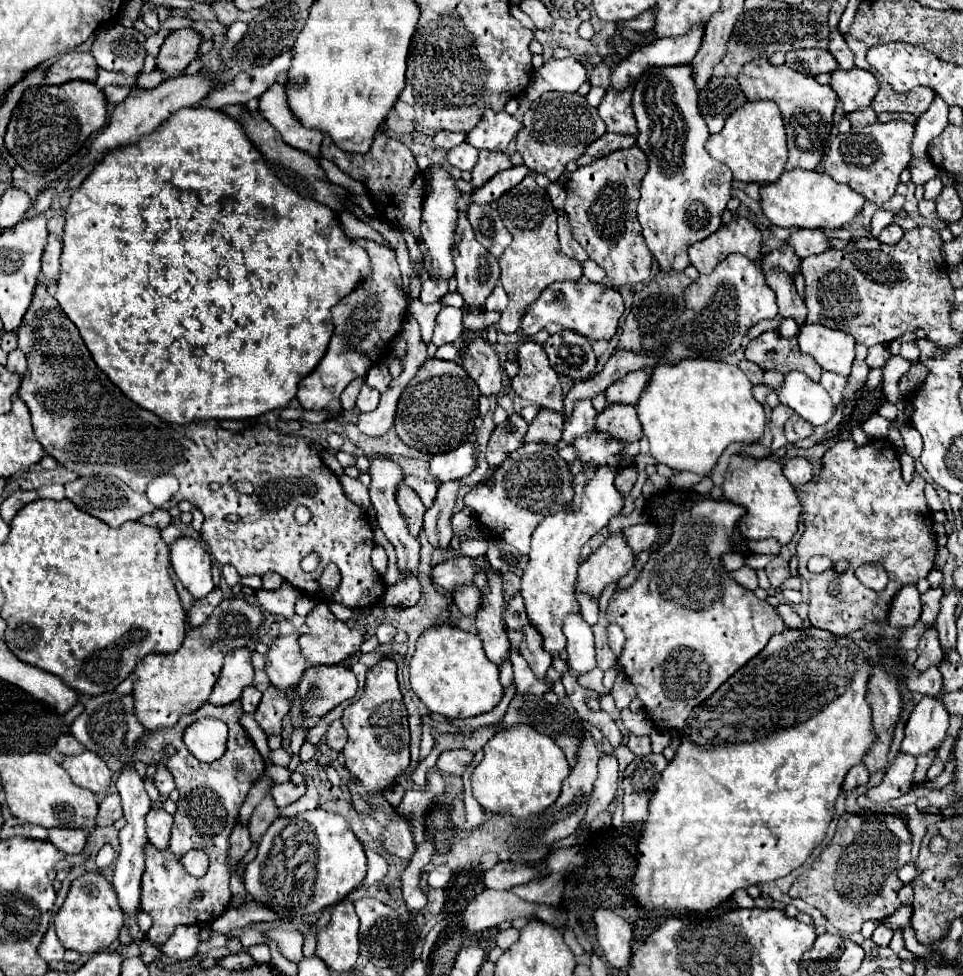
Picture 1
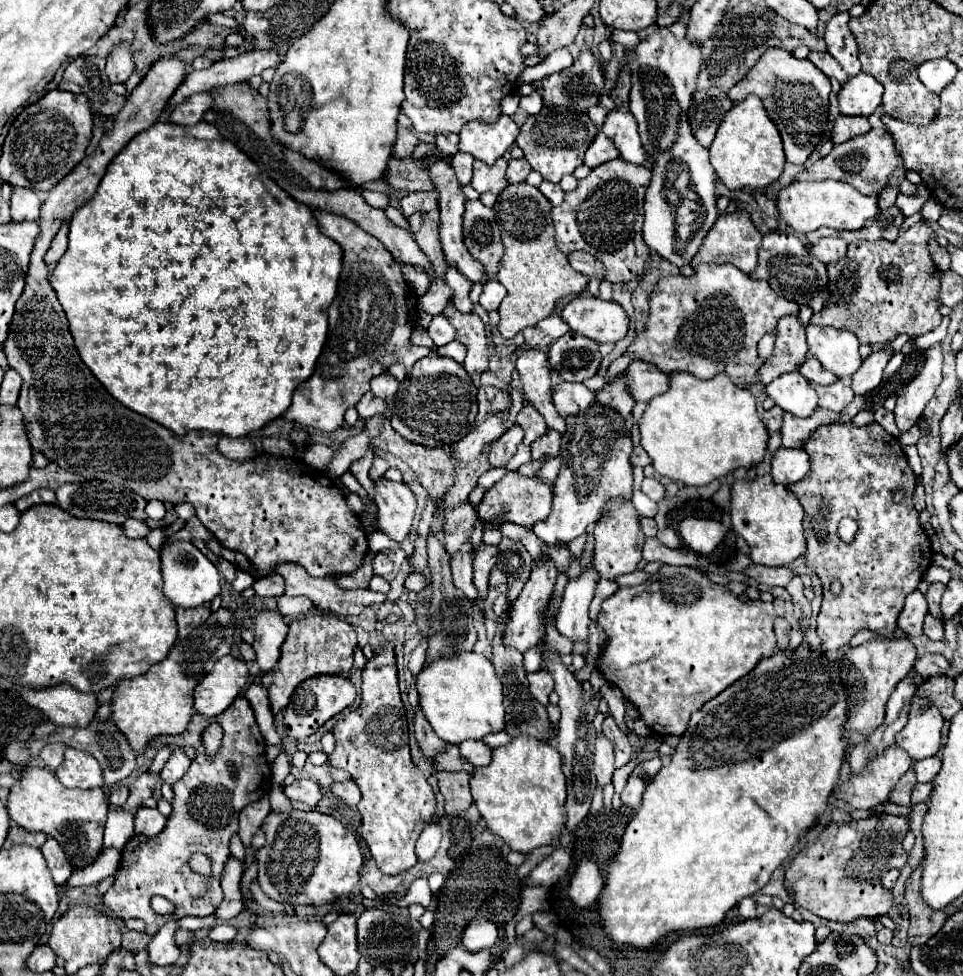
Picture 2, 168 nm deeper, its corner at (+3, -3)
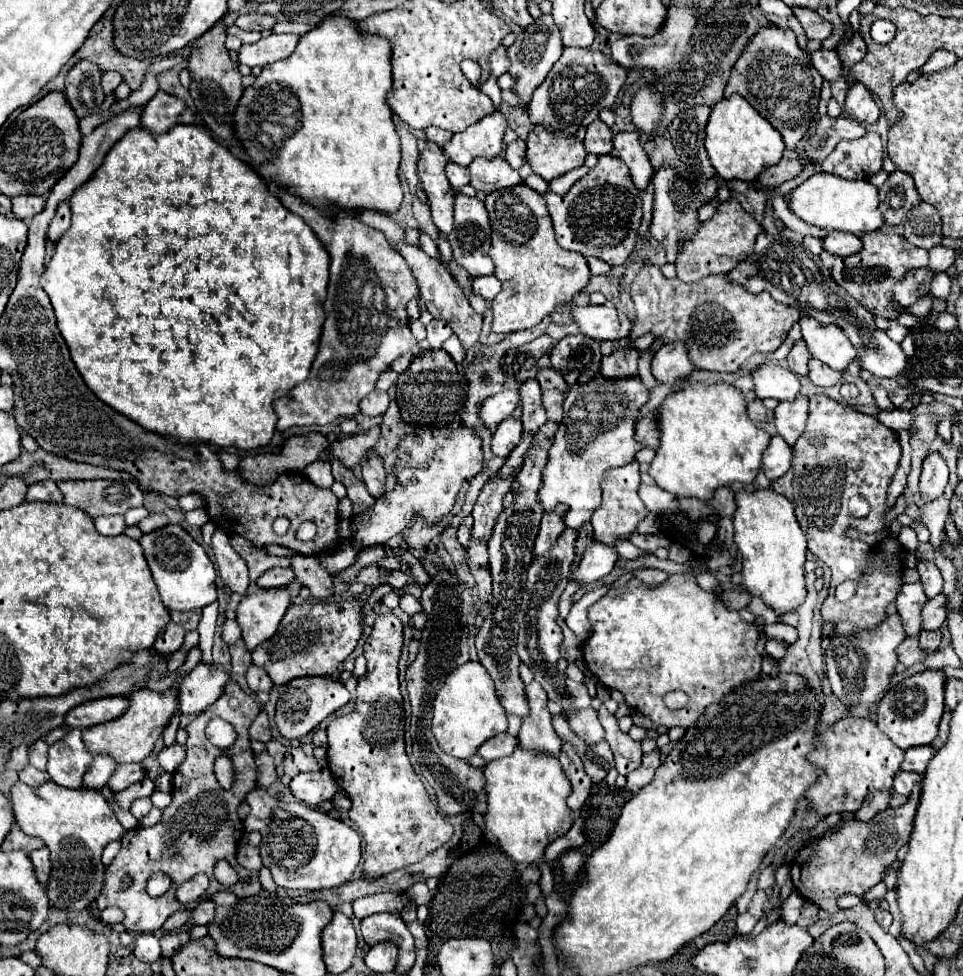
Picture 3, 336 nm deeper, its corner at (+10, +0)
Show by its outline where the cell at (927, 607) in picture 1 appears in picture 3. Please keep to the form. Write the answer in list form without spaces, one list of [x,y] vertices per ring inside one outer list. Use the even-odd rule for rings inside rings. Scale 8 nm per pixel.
[[[922,631],[920,633],[920,647],[928,651],[936,651],[940,647],[942,633],[940,631]]]

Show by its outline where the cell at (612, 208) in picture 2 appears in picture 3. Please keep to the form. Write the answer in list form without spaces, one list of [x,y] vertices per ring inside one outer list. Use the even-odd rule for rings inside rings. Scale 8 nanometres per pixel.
[[[602,155],[596,167],[590,169],[586,177],[576,181],[566,195],[556,195],[550,191],[544,199],[548,201],[548,211],[554,221],[556,241],[560,247],[598,257],[612,267],[624,265],[638,239],[642,201],[640,191],[634,187],[630,171],[622,159],[616,155]]]

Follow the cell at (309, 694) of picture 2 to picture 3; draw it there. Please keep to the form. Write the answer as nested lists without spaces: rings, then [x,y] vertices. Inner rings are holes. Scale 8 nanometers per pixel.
[[[300,677],[292,679],[280,689],[280,699],[276,705],[276,727],[284,739],[302,739],[308,735],[322,719],[340,709],[350,701],[350,693],[342,681],[332,677]]]

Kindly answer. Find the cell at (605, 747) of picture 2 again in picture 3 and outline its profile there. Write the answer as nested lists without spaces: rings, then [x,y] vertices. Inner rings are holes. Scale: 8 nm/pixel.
[[[592,707],[582,709],[582,711],[574,711],[568,715],[568,723],[570,729],[586,743],[586,745],[594,745],[604,741],[604,729],[598,723],[596,711]]]

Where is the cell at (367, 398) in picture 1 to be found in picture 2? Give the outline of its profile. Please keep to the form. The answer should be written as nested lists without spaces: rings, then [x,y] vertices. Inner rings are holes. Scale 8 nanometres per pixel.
[[[369,392],[369,394],[365,394],[365,396],[359,400],[357,412],[359,412],[359,416],[361,416],[363,420],[373,418],[373,416],[377,416],[377,414],[385,414],[385,412],[387,412],[387,400],[377,398],[373,392]]]

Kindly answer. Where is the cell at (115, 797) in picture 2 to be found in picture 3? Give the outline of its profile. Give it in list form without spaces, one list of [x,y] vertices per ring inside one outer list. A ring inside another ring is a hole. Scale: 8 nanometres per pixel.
[[[128,763],[128,765],[118,765],[118,769],[114,771],[114,775],[108,781],[108,787],[118,793],[128,789],[130,785],[134,785],[136,781],[142,781],[146,777],[146,771],[140,763]]]

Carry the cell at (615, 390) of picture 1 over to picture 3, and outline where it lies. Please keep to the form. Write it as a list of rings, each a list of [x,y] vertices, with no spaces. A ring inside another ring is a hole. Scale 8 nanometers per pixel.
[[[668,343],[662,345],[654,355],[650,363],[652,375],[656,377],[658,383],[664,385],[674,385],[678,377],[686,377],[696,369],[688,357],[686,357],[686,347],[682,343]]]

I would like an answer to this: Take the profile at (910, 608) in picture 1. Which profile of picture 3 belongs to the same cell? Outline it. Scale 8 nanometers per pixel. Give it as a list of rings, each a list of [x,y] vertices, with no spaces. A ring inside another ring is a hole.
[[[912,583],[912,585],[902,585],[898,597],[896,597],[896,609],[902,619],[904,631],[908,635],[918,635],[922,629],[922,605],[928,601],[928,597],[922,591],[922,583]]]

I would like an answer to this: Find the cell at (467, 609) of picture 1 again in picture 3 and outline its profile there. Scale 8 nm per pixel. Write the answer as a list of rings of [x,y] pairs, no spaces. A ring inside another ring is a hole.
[[[464,517],[460,527],[458,527],[458,533],[456,533],[456,539],[458,539],[458,545],[462,549],[468,549],[468,543],[470,543],[470,529],[472,529],[472,517]]]

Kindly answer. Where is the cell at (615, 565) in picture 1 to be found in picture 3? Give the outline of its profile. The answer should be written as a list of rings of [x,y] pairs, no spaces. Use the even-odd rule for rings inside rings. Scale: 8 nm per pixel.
[[[632,461],[624,467],[616,467],[606,473],[602,481],[602,505],[592,513],[590,523],[594,529],[594,541],[616,549],[616,541],[626,541],[636,531],[638,523],[646,517],[648,509],[638,497],[638,485],[640,485],[640,469],[638,461]]]

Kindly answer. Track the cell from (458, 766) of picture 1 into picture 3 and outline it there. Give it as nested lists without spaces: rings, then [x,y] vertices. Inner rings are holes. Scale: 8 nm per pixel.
[[[500,733],[494,739],[488,739],[486,743],[482,743],[482,747],[478,749],[478,755],[484,761],[494,761],[498,757],[506,757],[514,751],[514,747],[518,745],[518,739],[508,735],[508,733]]]

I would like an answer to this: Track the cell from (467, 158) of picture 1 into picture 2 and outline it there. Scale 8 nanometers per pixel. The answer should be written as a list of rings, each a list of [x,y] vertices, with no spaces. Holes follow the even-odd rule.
[[[461,152],[455,154],[451,158],[451,166],[453,166],[455,176],[461,186],[471,182],[471,176],[473,176],[473,156],[471,154],[461,154]]]

